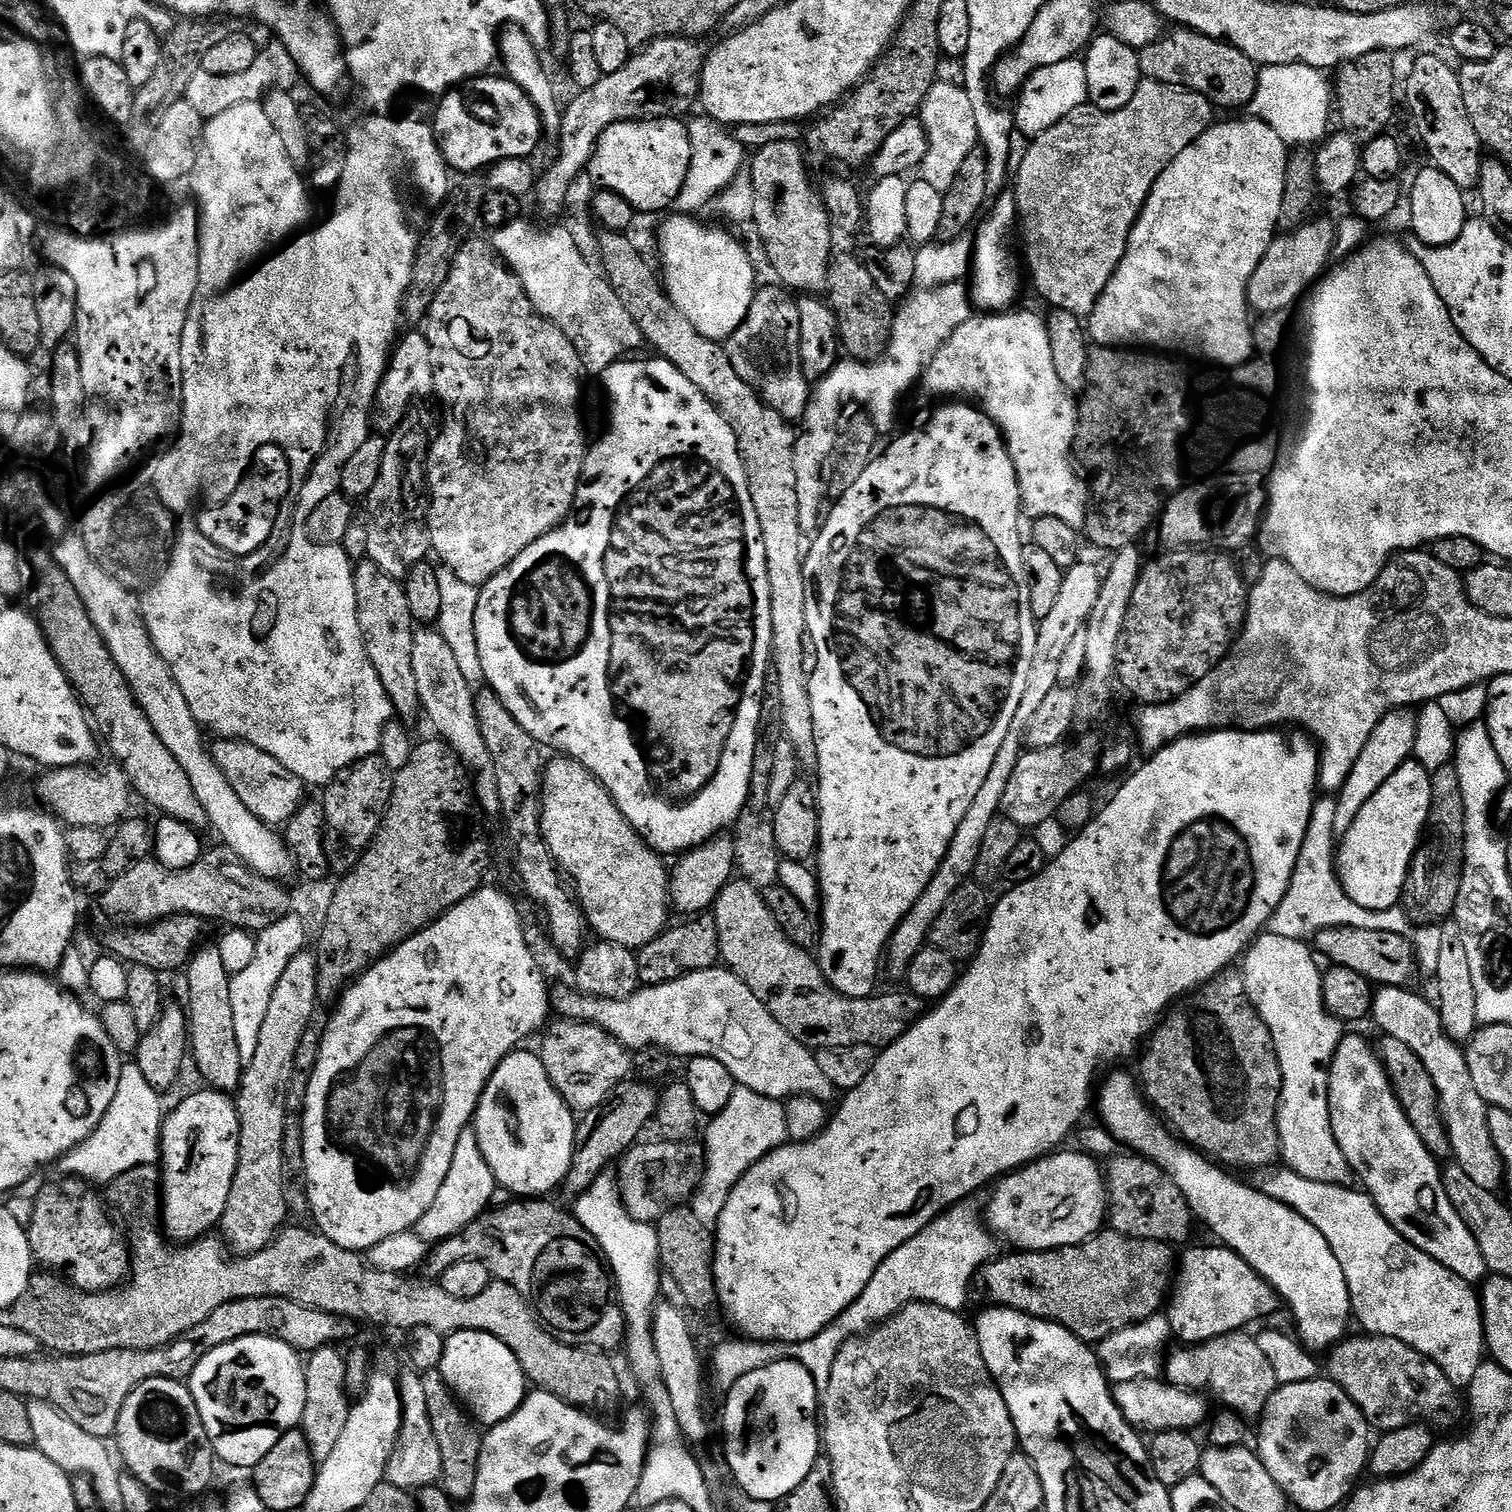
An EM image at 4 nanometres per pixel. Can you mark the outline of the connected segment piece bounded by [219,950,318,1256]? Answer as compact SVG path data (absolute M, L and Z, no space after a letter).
M301 950L293 955L286 970L282 970L282 978L278 978L278 986L274 986L274 998L270 998L266 1019L262 1021L262 1031L258 1034L258 1050L254 1050L254 1058L245 1063L240 1087L234 1096L236 1106L240 1110L240 1153L234 1182L230 1186L230 1198L226 1202L226 1210L219 1227L224 1228L222 1239L225 1245L237 1256L249 1256L251 1253L262 1251L280 1235L286 1224L284 1219L290 1216L289 1189L284 1188L284 1131L290 1119L288 1091L296 1069L296 1055L302 1042L302 1034L306 1034L306 1030L313 1027L312 1015L315 1014L316 1008L318 1009L316 953L312 950Z

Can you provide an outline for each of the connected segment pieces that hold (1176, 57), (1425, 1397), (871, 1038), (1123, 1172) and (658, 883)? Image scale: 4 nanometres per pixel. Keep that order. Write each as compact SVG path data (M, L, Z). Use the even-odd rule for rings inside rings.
M1176 26L1139 49L1138 55L1143 79L1200 92L1217 109L1247 109L1256 97L1258 66L1226 40L1215 40L1190 28Z
M1371 1334L1359 1335L1349 1335L1327 1353L1327 1356L1329 1355L1327 1375L1356 1403L1369 1425L1375 1431L1377 1428L1377 1433L1393 1432L1402 1426L1417 1422L1423 1422L1436 1430L1452 1428L1463 1416L1465 1419L1466 1412L1462 1407L1461 1393L1434 1361L1427 1360L1421 1352L1406 1346L1406 1342L1398 1338Z
M733 878L724 887L722 894L718 894L714 905L714 919L720 935L720 960L728 971L746 982L746 986L750 986L752 993L764 1003L766 1010L770 1010L773 1018L795 1040L811 1050L845 1048L859 1044L883 1050L898 1038L902 1038L908 1027L916 1023L926 1011L925 1001L907 990L888 992L885 996L873 994L866 998L850 998L834 990L834 986L830 986L830 982L822 974L819 959L813 953L811 956L808 948L800 948L788 939L771 913L770 906L764 901L763 891L745 878Z
M1140 1154L1113 1155L1106 1164L1108 1219L1111 1231L1139 1240L1161 1240L1163 1244L1187 1245L1194 1217L1182 1190L1158 1164Z
M560 754L555 758L557 760L549 759L544 769L544 813L542 814L541 822L544 830L544 841L548 843L548 849L552 851L552 857L556 859L556 863L560 865L561 873L574 885L574 895L576 899L579 900L580 908L583 909L585 916L588 917L589 929L591 929L599 939L609 940L618 946L626 946L633 950L645 948L650 942L654 942L654 938L661 936L670 924L670 921L668 921L668 912L670 913L668 877L670 872L666 864L664 868L665 857L661 855L661 853L653 850L653 848L641 838L640 833L636 831L634 825L625 818L622 810L618 808L612 795L604 789L603 782L600 781L590 769L586 766L582 766L577 760L573 760L570 756Z

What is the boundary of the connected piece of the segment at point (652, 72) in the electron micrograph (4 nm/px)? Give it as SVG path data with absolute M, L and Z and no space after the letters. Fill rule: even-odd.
M668 36L664 40L654 40L643 50L637 51L635 55L633 55L632 59L626 62L626 66L622 66L622 70L614 70L614 74L610 74L609 76L605 75L602 79L600 79L600 81L597 82L595 86L590 86L589 88L577 91L575 93L577 96L574 97L573 100L569 102L569 104L566 104L566 107L562 112L562 119L560 121L560 134L558 137L558 143L560 143L560 153L557 154L556 161L554 161L553 164L549 166L548 173L546 173L545 176L543 173L543 175L539 177L538 183L534 189L534 197L536 196L537 202L540 203L541 206L544 207L550 215L556 216L560 211L563 210L564 203L566 203L568 200L568 191L571 190L572 183L574 183L575 180L583 174L583 172L585 175L586 169L589 167L592 154L596 150L596 143L602 138L602 134L610 126L621 124L627 120L670 120L673 118L684 118L687 117L686 114L691 110L692 107L697 107L700 98L700 79L704 73L704 61L706 59L705 49L700 49L700 46L701 45L697 43L697 41L685 40L682 36Z

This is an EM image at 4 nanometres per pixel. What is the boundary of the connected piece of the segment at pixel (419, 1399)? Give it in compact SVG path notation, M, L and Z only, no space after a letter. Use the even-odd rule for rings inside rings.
M408 1370L405 1376L401 1375L399 1382L400 1400L404 1404L404 1425L400 1427L400 1442L396 1446L396 1453L388 1463L387 1483L409 1490L439 1485L444 1474L442 1450L438 1446L434 1426L430 1424L430 1410L426 1404L426 1386L423 1379L412 1370Z

